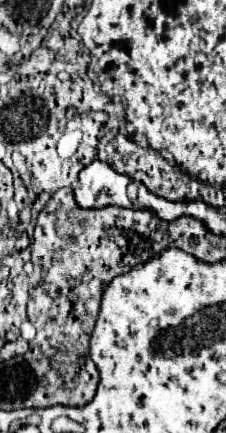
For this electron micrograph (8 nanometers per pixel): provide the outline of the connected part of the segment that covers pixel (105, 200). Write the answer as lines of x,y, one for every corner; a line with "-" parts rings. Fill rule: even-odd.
93,160
79,172
75,200
81,208
129,206
127,198
129,176
115,172
107,162

